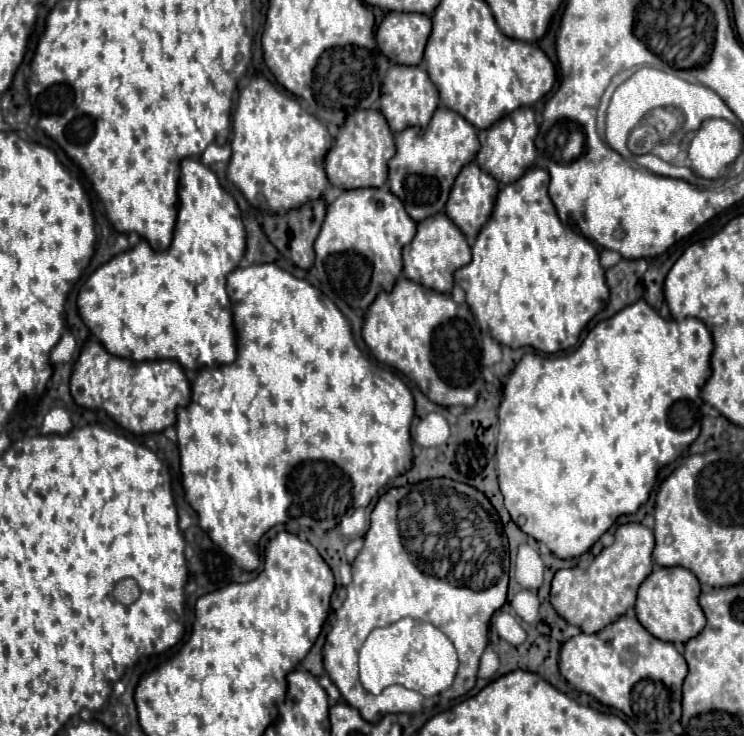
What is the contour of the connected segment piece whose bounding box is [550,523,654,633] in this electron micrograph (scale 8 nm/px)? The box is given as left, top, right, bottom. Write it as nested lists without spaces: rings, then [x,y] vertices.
[[[640,523],[620,525],[614,533],[614,545],[604,547],[584,573],[572,575],[572,569],[560,569],[554,575],[550,591],[552,607],[562,619],[578,625],[584,633],[598,633],[604,625],[624,615],[626,609],[634,607],[636,591],[652,571],[652,549],[652,529]]]

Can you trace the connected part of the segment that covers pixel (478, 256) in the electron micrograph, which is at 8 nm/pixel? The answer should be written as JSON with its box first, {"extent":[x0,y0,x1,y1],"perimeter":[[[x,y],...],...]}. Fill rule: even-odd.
{"extent":[454,167,608,353],"perimeter":[[[530,167],[518,181],[504,185],[498,195],[496,195],[496,203],[492,209],[490,219],[486,221],[486,225],[480,229],[474,245],[472,245],[472,261],[460,269],[454,271],[454,281],[464,289],[466,293],[466,303],[470,307],[470,311],[476,315],[476,321],[480,323],[480,329],[484,333],[490,333],[498,343],[508,345],[512,349],[518,349],[522,345],[530,345],[536,351],[542,353],[556,353],[562,349],[570,349],[576,345],[580,331],[588,325],[588,321],[608,303],[608,287],[606,287],[606,279],[604,279],[604,269],[600,267],[600,259],[598,259],[598,249],[594,247],[592,241],[588,241],[584,235],[576,233],[572,227],[564,227],[560,223],[560,217],[556,215],[556,207],[552,207],[552,201],[548,197],[548,171],[540,169],[540,167]]]}

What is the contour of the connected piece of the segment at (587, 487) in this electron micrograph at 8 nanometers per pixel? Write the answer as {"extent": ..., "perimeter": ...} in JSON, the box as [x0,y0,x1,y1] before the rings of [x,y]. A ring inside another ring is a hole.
{"extent":[496,301,712,559],"perimeter":[[[636,301],[610,319],[598,321],[578,349],[570,355],[548,357],[538,353],[528,353],[520,359],[514,371],[508,375],[502,387],[502,401],[498,407],[498,439],[496,439],[496,463],[498,463],[498,483],[504,495],[504,505],[512,517],[512,521],[530,537],[544,543],[556,557],[570,559],[586,553],[612,525],[620,515],[638,511],[646,501],[654,487],[658,469],[672,463],[680,451],[684,451],[700,433],[702,419],[702,399],[700,389],[710,377],[710,353],[712,353],[712,337],[706,325],[700,319],[684,317],[684,319],[664,319],[660,317],[646,301]]]}

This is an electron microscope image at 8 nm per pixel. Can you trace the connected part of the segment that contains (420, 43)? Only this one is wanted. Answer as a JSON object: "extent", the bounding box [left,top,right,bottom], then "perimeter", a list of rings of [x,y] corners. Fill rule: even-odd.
{"extent":[376,11,432,65],"perimeter":[[[390,11],[376,29],[376,43],[390,63],[418,65],[432,29],[430,17],[422,13]]]}

